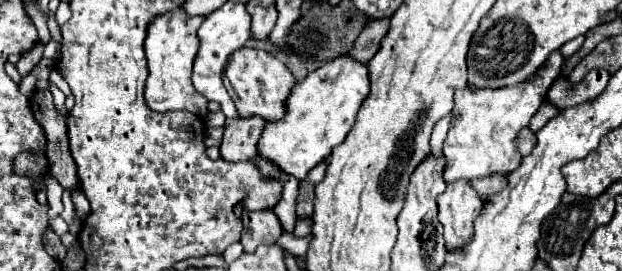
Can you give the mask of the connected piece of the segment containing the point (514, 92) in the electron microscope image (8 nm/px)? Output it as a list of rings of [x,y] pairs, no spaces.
[[[553,52],[549,62],[537,70],[537,78],[533,82],[523,82],[521,86],[511,86],[505,90],[481,88],[477,92],[455,90],[455,108],[451,118],[451,128],[443,144],[445,154],[445,170],[443,178],[447,184],[457,182],[461,178],[483,178],[493,172],[513,172],[521,164],[521,156],[515,148],[515,136],[521,128],[525,128],[531,116],[539,110],[541,98],[547,94],[553,80],[559,76],[563,64],[561,52]]]

